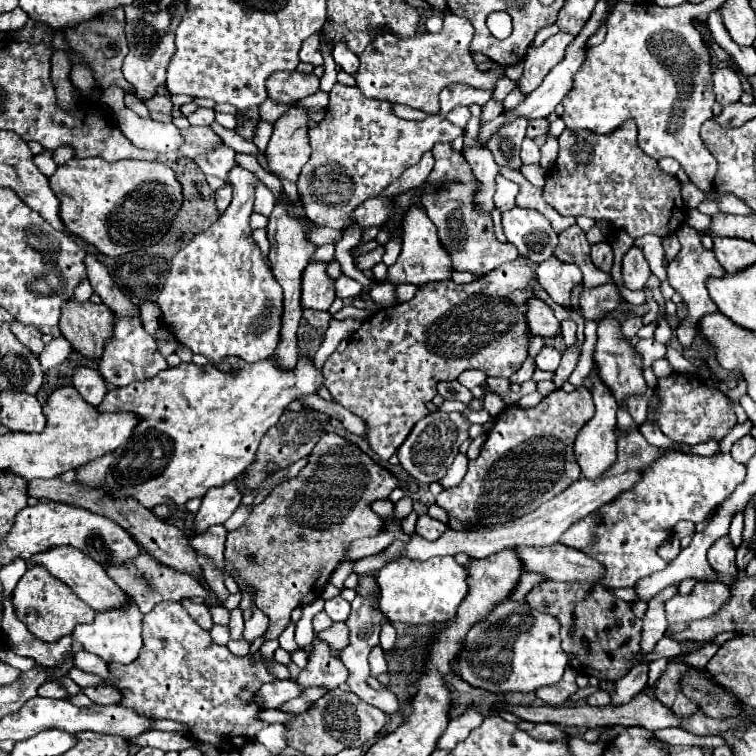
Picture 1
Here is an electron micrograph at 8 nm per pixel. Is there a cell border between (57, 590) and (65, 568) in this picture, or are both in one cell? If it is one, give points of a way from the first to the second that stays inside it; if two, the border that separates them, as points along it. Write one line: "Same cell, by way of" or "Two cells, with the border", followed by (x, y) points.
Two cells, with the border (38, 566), (45, 567), (51, 575), (66, 583), (73, 590), (73, 593), (87, 603), (89, 607), (92, 607), (96, 613)

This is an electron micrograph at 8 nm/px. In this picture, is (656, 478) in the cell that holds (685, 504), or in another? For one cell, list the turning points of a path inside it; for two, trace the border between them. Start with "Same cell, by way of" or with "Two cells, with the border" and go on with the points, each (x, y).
Same cell, by way of (670, 490)

